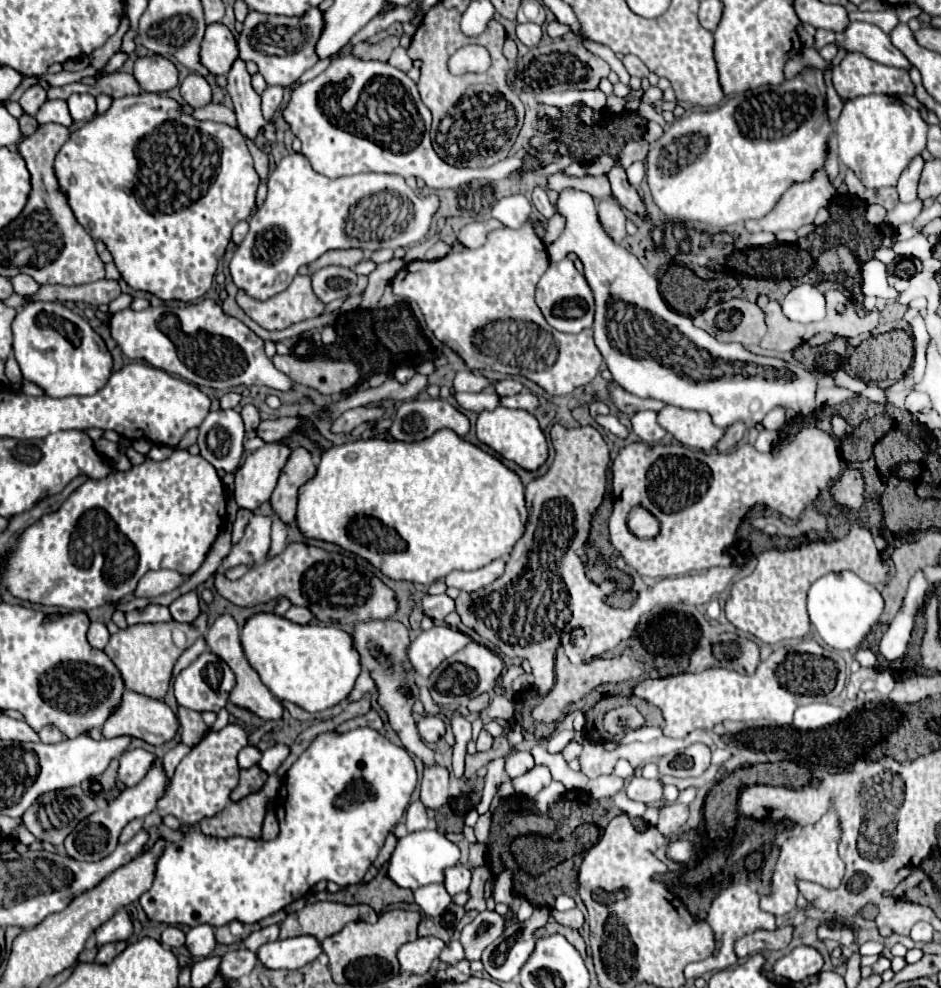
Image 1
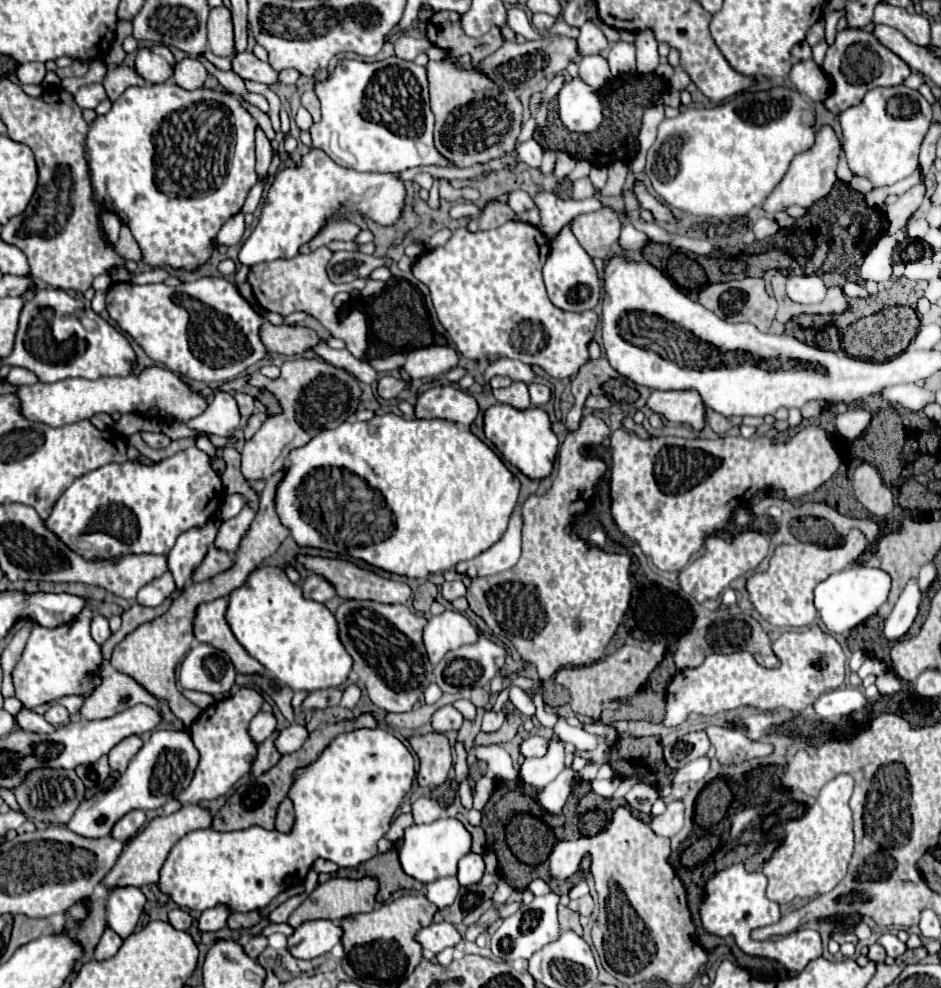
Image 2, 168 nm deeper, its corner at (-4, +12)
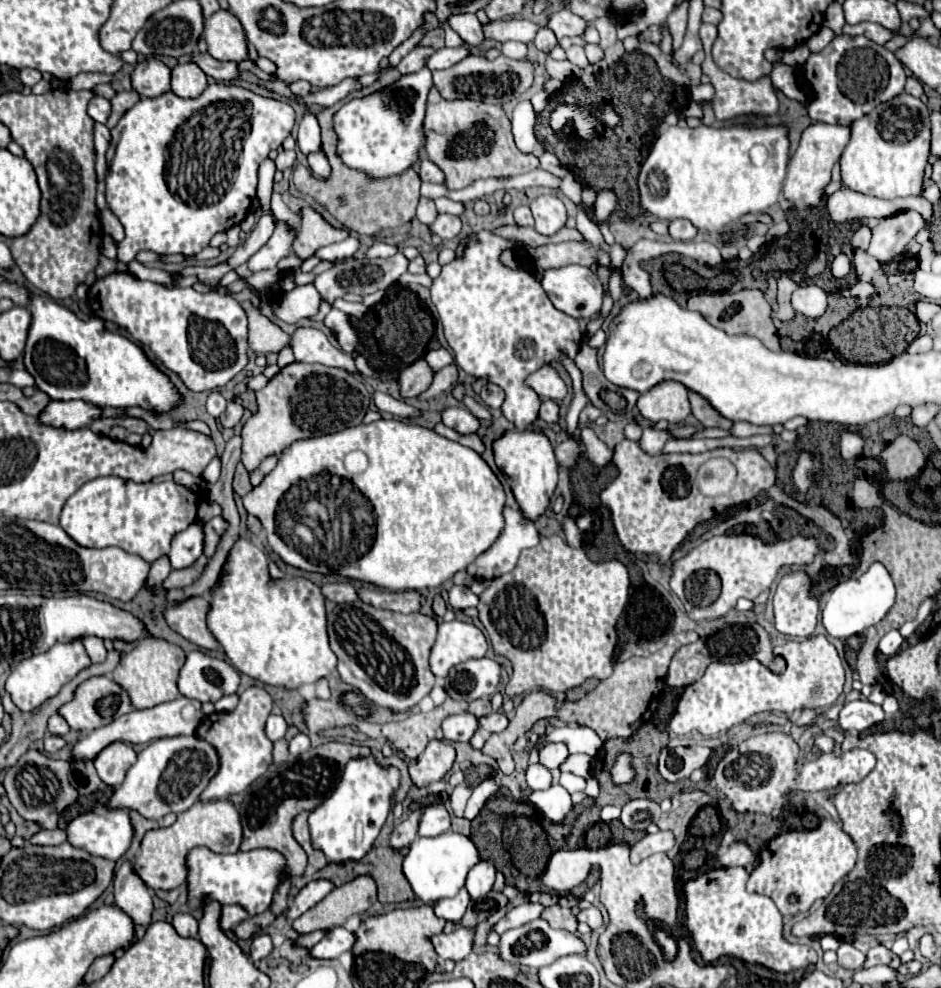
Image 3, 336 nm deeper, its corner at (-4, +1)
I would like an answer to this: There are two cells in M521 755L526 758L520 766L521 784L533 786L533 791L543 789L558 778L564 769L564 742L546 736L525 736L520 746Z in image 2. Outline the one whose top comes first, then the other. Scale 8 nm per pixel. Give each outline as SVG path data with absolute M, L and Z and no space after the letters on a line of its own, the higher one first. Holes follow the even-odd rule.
M525 736L525 740L520 746L520 753L524 758L529 757L542 757L547 754L549 749L550 738L546 736L541 738L541 736Z
M550 738L547 754L542 757L529 757L520 766L521 784L533 786L533 791L543 789L558 778L564 769L564 742Z

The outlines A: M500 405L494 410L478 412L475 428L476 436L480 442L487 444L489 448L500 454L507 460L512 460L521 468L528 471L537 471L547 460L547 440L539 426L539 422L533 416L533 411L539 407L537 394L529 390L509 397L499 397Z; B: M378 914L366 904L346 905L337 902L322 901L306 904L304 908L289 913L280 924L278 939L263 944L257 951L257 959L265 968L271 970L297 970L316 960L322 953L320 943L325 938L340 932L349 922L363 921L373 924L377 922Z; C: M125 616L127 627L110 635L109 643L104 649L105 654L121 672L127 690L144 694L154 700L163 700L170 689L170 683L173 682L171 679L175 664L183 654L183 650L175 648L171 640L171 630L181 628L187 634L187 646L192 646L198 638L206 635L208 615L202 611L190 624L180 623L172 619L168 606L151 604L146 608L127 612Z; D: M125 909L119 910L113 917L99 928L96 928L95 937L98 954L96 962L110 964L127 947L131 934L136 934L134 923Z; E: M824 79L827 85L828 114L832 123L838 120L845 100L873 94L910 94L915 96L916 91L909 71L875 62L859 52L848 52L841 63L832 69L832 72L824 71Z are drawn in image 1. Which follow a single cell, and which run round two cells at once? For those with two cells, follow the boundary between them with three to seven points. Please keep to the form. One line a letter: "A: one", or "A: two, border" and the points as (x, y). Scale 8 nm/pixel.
A: two, border (499, 405), (526, 409), (532, 413)
B: two, border (278, 939), (307, 934), (312, 935), (320, 942)
C: two, border (172, 619), (157, 623), (139, 622), (128, 625)
D: two, border (128, 941), (112, 941), (98, 947)
E: two, border (831, 72), (831, 87), (844, 100)

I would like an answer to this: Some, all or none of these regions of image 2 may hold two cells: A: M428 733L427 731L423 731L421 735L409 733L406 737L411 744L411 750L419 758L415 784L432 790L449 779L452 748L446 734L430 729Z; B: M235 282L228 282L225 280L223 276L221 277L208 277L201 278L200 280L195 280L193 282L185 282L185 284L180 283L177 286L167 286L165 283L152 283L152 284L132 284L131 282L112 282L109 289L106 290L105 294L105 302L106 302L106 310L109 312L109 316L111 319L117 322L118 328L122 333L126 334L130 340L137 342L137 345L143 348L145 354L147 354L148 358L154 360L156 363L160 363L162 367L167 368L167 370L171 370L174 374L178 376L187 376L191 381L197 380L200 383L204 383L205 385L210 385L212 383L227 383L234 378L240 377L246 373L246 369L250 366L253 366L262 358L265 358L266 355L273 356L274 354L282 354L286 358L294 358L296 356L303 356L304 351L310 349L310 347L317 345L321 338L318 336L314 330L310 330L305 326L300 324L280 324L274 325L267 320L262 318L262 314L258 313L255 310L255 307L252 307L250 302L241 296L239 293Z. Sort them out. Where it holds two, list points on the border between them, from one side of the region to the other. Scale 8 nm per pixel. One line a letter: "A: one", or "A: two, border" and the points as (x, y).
A: one
B: two, border (264, 320), (259, 326), (258, 335), (269, 354)

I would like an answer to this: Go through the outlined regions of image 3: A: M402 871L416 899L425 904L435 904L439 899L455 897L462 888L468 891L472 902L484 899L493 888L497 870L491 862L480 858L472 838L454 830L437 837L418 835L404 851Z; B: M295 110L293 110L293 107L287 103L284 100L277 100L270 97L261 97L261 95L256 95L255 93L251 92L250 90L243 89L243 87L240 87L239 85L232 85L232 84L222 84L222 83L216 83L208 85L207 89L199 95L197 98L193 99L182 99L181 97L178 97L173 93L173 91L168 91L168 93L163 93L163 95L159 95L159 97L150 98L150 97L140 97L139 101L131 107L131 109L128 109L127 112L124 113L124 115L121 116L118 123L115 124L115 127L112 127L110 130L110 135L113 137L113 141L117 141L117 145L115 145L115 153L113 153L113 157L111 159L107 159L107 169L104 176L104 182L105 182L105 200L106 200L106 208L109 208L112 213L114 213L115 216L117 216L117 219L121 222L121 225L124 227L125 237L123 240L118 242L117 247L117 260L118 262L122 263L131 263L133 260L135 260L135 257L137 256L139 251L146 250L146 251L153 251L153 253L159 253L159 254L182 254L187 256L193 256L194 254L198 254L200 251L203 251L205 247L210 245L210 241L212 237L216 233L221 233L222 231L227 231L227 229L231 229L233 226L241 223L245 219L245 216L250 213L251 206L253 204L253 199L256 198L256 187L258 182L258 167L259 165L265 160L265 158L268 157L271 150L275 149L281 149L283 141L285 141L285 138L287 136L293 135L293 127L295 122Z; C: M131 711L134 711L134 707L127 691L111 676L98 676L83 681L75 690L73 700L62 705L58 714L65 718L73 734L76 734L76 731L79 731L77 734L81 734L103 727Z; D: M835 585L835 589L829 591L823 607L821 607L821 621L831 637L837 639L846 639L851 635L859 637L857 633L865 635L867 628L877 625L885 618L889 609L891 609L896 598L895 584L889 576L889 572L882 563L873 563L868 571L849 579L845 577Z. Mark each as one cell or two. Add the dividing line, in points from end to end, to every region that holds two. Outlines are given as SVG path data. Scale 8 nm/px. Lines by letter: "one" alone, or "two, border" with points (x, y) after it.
A: two, border (481, 859), (467, 872), (464, 887)
B: one
C: one
D: one

